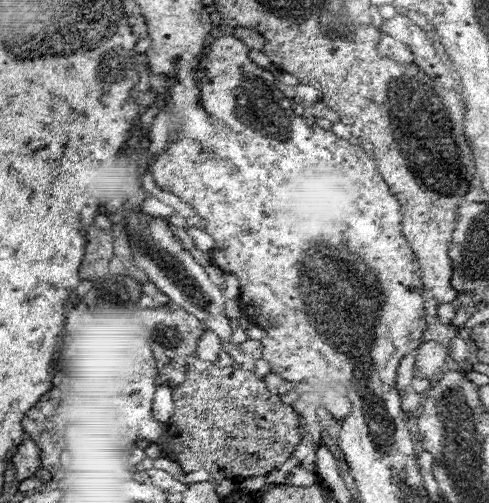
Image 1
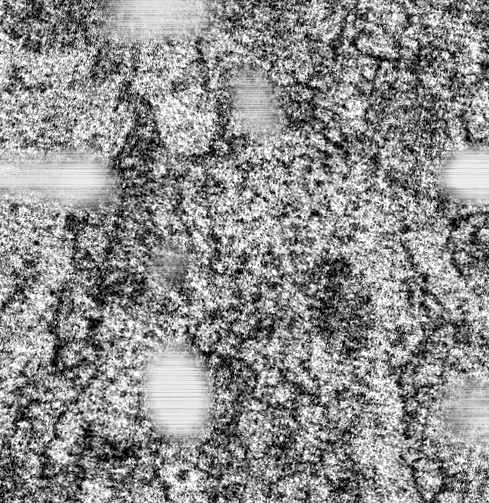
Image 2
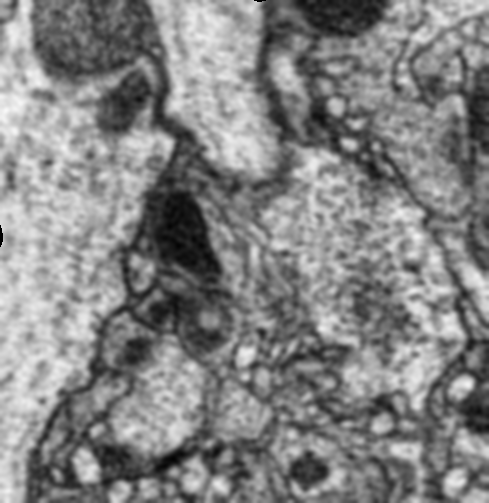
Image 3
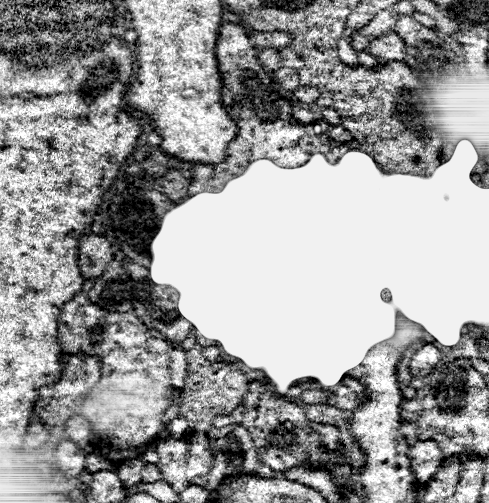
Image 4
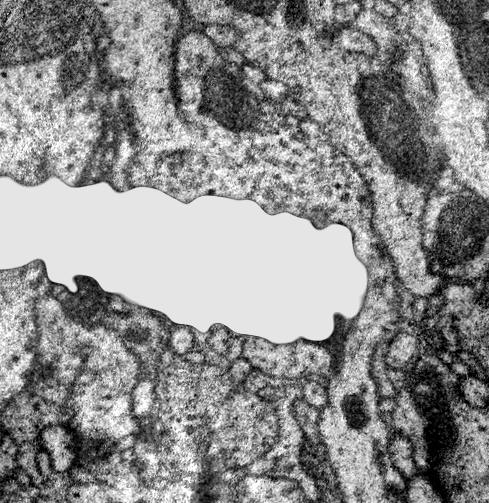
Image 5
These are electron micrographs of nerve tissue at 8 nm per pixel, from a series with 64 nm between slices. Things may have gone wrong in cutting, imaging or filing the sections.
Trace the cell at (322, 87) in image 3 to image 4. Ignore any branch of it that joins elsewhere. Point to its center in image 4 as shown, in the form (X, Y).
(270, 58)

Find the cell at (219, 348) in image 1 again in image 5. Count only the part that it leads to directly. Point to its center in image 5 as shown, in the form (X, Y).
(182, 341)

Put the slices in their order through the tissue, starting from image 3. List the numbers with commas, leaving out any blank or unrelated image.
3, 4, 2, 5, 1

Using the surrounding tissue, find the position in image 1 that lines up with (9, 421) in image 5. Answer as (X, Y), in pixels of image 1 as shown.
(33, 417)

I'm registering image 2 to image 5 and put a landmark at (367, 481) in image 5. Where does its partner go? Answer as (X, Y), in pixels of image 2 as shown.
(392, 500)

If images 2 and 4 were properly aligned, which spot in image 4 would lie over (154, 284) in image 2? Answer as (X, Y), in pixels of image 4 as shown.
(156, 290)

